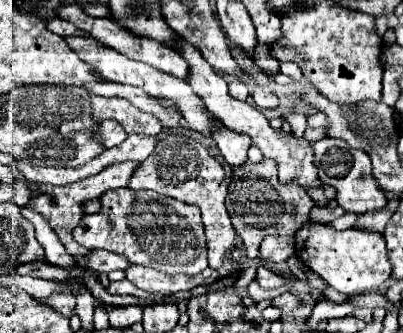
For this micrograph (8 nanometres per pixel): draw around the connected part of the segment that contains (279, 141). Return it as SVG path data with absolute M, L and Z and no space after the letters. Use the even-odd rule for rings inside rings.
M185 39L181 41L181 49L177 49L181 53L181 57L185 57L187 65L189 65L189 77L187 83L193 87L193 91L197 93L197 97L201 97L205 101L205 107L229 129L237 131L237 133L245 133L253 139L253 145L257 145L265 157L273 157L279 163L279 181L281 183L299 183L303 187L309 185L321 185L317 173L315 173L315 165L313 165L313 147L311 143L307 143L303 137L295 137L293 133L285 133L281 129L273 129L269 125L269 121L265 119L265 115L243 101L237 101L229 95L227 91L227 81L201 57L201 53L189 45Z

